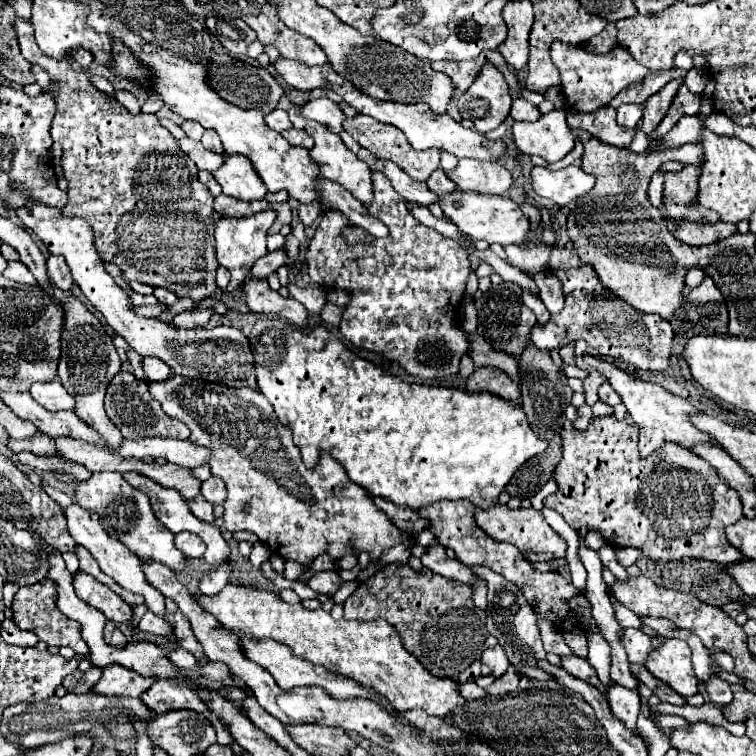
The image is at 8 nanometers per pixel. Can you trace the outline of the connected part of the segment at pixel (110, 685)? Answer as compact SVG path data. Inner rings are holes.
M110 664L102 670L102 678L96 684L94 692L106 694L106 696L140 696L146 692L154 680L148 680L144 676L136 676L136 672L128 668L120 668L118 664Z

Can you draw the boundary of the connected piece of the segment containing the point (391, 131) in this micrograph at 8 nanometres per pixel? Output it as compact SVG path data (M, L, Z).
M358 114L358 116L354 116L354 118L346 118L346 120L344 120L344 130L346 130L362 148L370 150L370 152L372 152L374 156L378 156L378 158L388 158L388 160L400 164L400 168L402 168L410 178L414 178L414 180L418 180L418 182L426 182L428 176L440 166L440 150L430 148L430 150L416 152L416 150L408 144L406 136L404 136L398 128L392 128L392 126L388 126L388 124L384 124L384 122L372 120L372 118L364 116L364 114Z

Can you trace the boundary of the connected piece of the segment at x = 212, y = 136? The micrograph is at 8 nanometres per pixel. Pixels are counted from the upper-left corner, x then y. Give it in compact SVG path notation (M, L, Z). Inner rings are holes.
M206 130L206 132L204 132L202 144L204 144L206 150L212 150L212 152L216 152L216 154L222 154L222 152L224 152L224 150L222 150L222 144L220 144L220 138L218 138L216 132L212 132L212 130Z

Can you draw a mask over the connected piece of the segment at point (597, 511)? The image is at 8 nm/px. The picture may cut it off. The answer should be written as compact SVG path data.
M614 416L594 418L588 430L582 432L572 424L566 424L562 430L562 446L564 456L554 470L558 492L548 496L544 506L560 512L574 530L600 530L612 548L632 546L642 550L644 556L664 562L700 558L716 564L734 564L744 558L744 554L732 548L724 536L724 528L728 524L736 524L736 520L744 516L738 492L720 480L716 468L710 462L692 454L688 448L680 448L668 442L652 456L642 458L638 452L636 424L630 420L616 420Z

